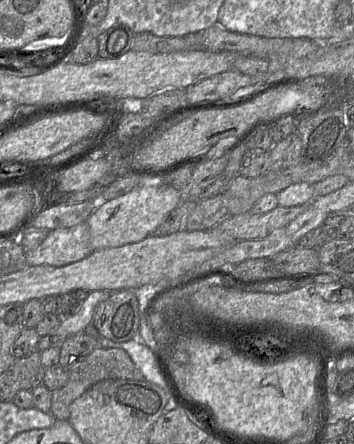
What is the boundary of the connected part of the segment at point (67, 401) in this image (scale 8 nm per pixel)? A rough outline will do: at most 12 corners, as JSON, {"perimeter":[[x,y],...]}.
{"perimeter":[[96,348],[52,392],[50,414],[68,420],[70,405],[107,379],[144,380],[129,354]]}

